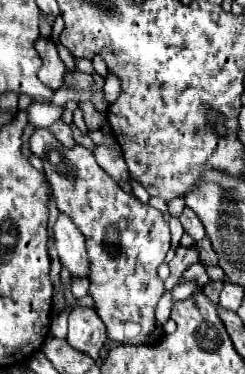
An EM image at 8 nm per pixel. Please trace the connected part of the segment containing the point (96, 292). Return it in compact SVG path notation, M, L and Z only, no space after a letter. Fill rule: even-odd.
M36 128L34 134L30 136L30 152L38 156L44 164L46 180L54 192L54 200L60 212L68 214L76 228L84 234L86 238L86 250L90 258L90 288L88 294L94 298L94 310L100 316L100 320L106 326L106 340L108 344L104 350L108 350L114 342L116 344L146 344L148 336L156 328L154 320L154 310L164 294L162 280L156 276L156 268L164 262L166 252L170 250L170 228L168 222L164 220L162 212L154 210L148 204L140 204L132 194L124 192L92 158L92 152L80 144L76 144L72 150L64 148L50 130L46 128Z

